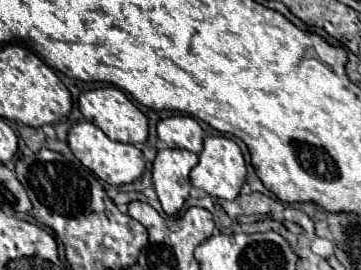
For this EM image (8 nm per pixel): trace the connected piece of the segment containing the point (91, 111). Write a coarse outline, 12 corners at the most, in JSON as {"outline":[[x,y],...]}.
{"outline":[[119,88],[79,96],[85,120],[111,140],[143,144],[145,114]]}

